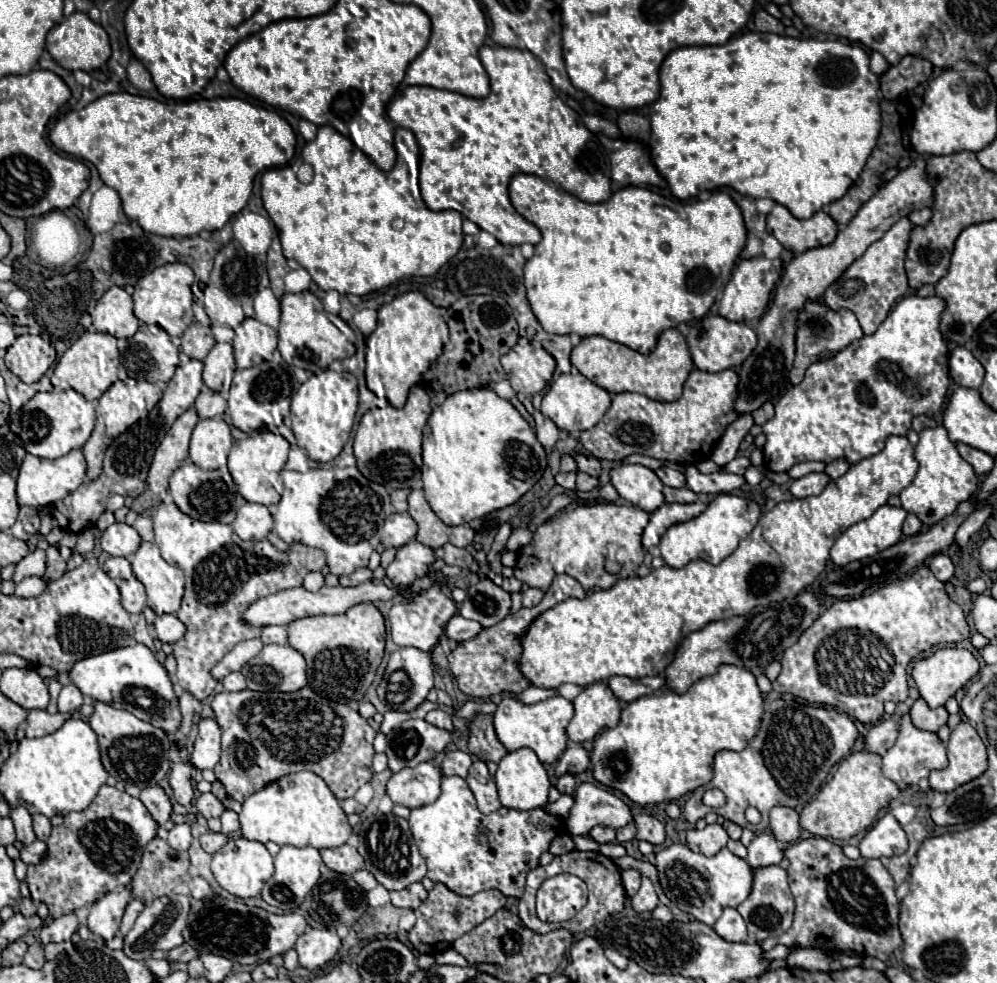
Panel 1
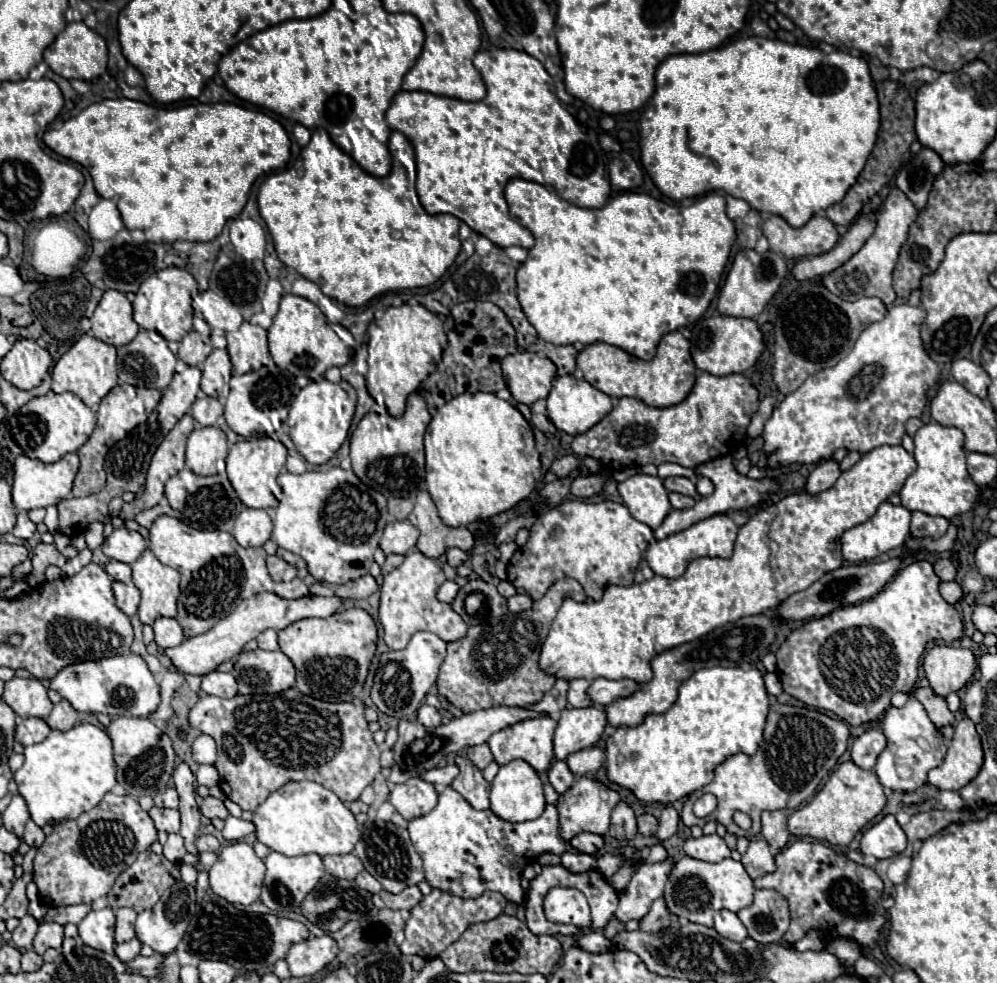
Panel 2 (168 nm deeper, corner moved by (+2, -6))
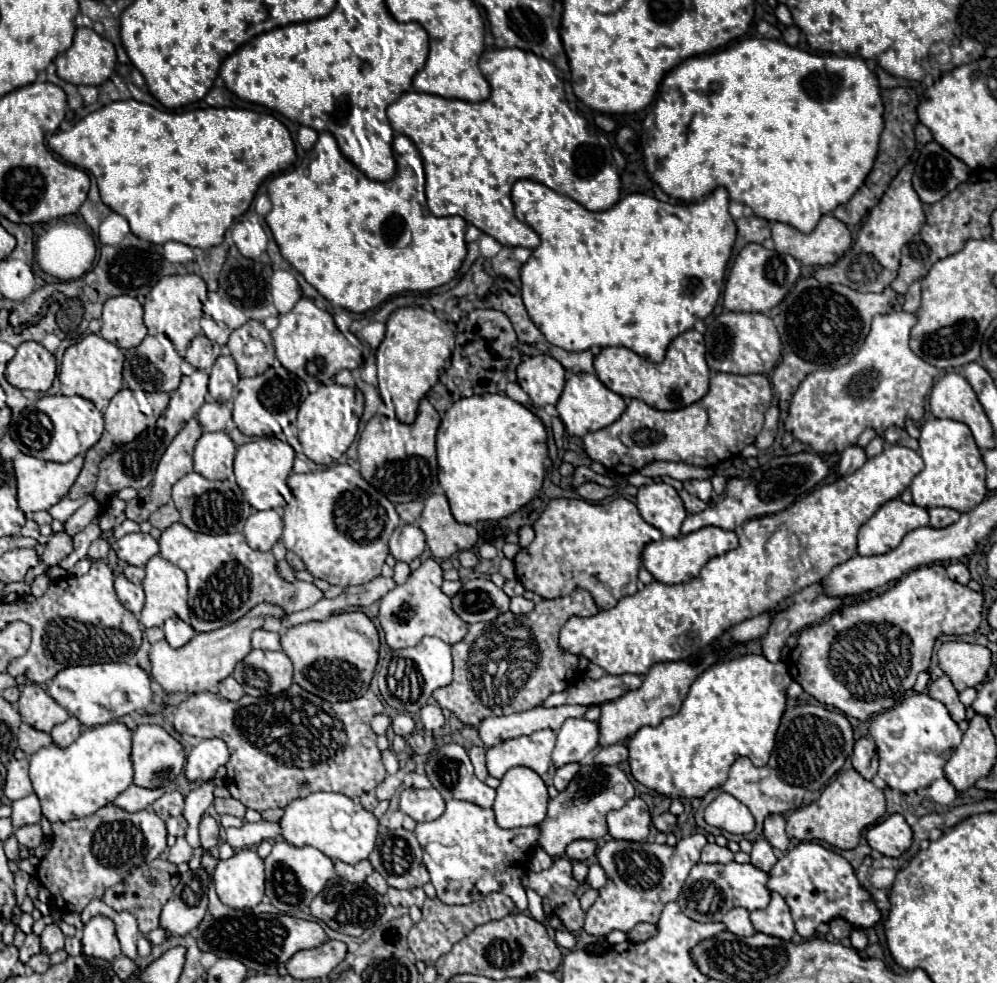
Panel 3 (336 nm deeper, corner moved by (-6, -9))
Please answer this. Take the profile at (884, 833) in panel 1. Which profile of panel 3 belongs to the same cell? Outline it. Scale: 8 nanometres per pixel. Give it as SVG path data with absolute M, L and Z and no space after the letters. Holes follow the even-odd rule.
M891 814L867 830L867 842L883 856L901 856L911 846L913 832L901 814Z

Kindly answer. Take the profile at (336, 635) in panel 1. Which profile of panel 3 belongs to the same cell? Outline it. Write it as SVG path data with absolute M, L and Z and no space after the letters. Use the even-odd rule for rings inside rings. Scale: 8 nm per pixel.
M343 612L321 622L305 622L289 628L281 636L281 648L293 662L293 680L301 688L327 702L341 702L367 692L377 664L379 634L363 612Z

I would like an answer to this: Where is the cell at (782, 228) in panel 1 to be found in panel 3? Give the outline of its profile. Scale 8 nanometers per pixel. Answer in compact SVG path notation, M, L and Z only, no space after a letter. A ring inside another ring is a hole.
M825 214L817 228L811 232L811 234L803 234L799 230L795 230L793 226L789 224L781 224L781 222L775 222L773 228L773 242L775 242L775 250L779 254L791 254L793 258L797 258L801 264L805 266L827 266L827 264L835 264L843 254L845 250L851 246L851 232L849 228L839 222L833 214Z

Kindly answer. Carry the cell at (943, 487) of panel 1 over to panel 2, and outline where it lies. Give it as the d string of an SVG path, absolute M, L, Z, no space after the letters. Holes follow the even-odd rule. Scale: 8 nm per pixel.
M935 421L923 425L915 441L915 461L917 471L905 481L899 497L901 505L909 511L921 511L927 515L941 515L945 519L951 519L955 515L967 513L975 507L979 499L979 487L971 479L965 467L965 449L963 449L963 433L955 427L943 427Z

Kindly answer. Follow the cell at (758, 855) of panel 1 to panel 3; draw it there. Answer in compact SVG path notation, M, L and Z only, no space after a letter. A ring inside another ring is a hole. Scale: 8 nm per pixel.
M759 838L753 842L753 850L751 850L751 864L763 872L769 872L775 866L777 858L773 854L771 844L765 838Z

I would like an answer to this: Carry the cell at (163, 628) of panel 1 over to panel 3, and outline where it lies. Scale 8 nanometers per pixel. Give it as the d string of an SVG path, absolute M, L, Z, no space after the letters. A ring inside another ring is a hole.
M169 618L169 620L165 622L163 630L165 630L165 638L167 638L169 646L173 646L173 648L185 646L185 644L197 634L197 632L191 628L191 624L183 622L181 618Z

